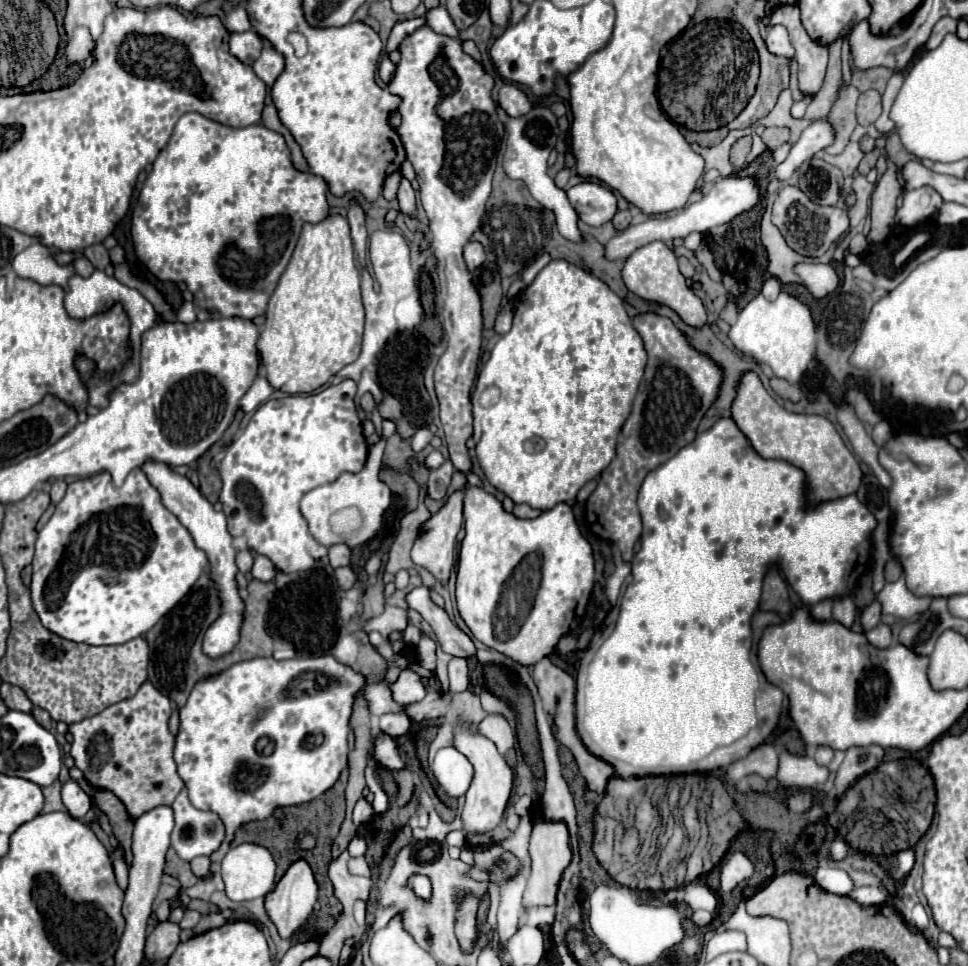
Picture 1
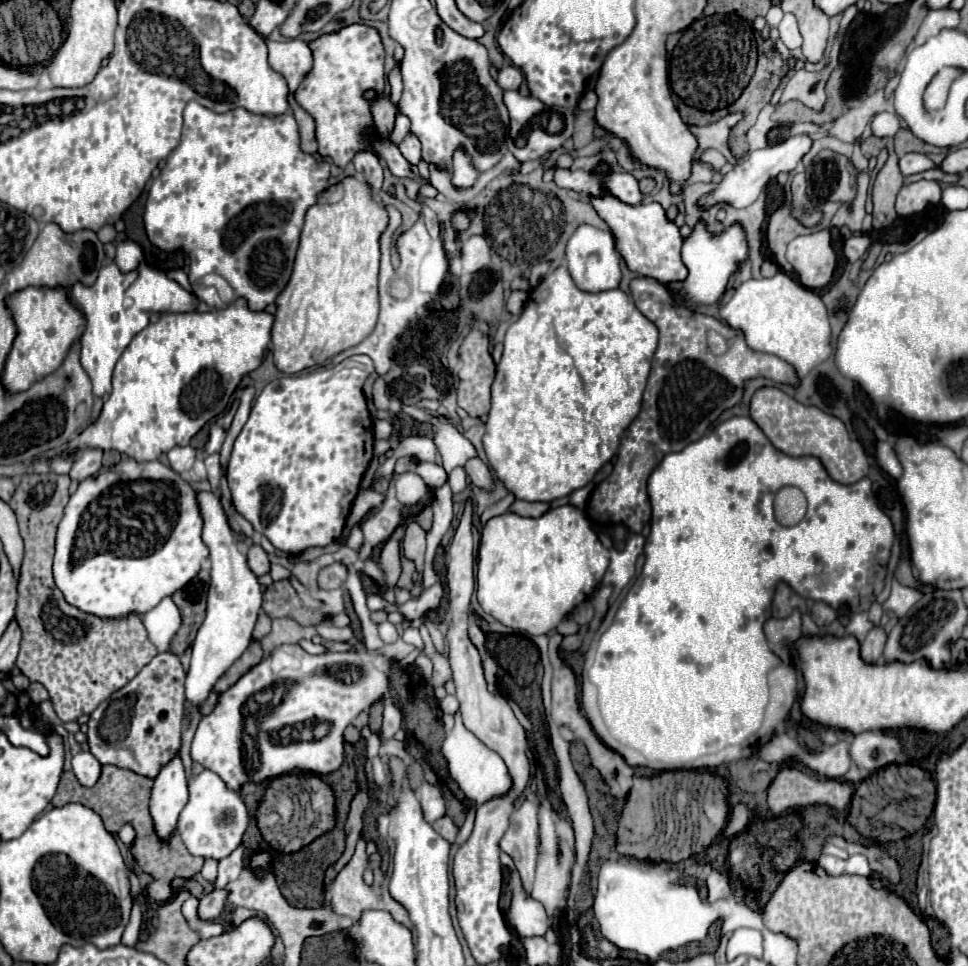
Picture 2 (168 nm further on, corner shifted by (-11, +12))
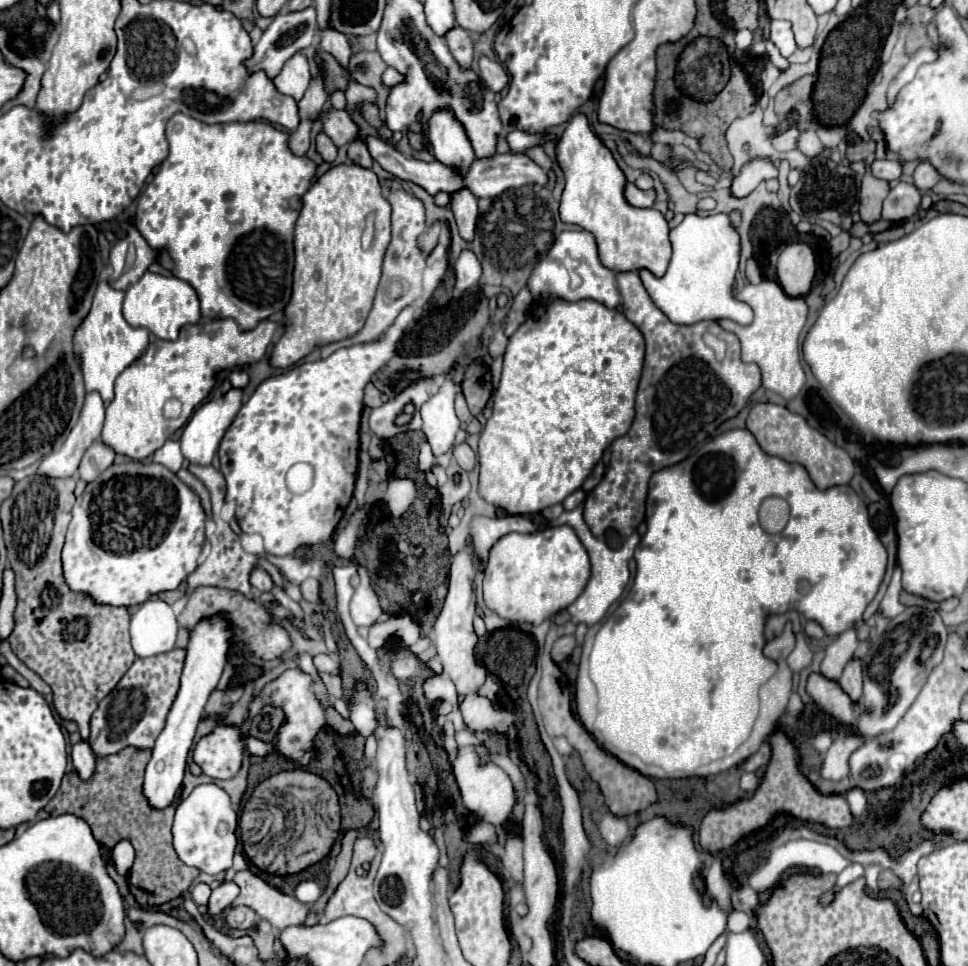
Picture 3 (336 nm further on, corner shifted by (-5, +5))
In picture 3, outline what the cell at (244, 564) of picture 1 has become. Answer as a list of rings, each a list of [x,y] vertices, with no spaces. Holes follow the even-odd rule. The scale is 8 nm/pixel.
[[[257,567],[257,569],[251,573],[251,585],[257,587],[257,589],[263,593],[263,591],[271,591],[273,581],[271,581],[271,577],[269,577],[269,573],[267,573],[265,569],[259,569],[259,567]]]

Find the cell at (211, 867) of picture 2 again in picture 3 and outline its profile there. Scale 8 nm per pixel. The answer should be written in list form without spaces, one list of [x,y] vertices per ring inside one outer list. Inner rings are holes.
[[[199,883],[199,885],[195,885],[195,887],[191,889],[193,901],[195,901],[197,905],[201,905],[201,907],[207,907],[209,895],[211,895],[211,889],[209,889],[209,885],[205,885],[205,883]]]

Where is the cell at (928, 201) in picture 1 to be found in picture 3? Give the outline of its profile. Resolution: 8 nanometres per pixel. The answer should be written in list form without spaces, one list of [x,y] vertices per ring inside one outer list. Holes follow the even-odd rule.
[[[897,183],[883,201],[883,219],[885,221],[903,221],[911,219],[919,211],[921,193],[911,183]]]

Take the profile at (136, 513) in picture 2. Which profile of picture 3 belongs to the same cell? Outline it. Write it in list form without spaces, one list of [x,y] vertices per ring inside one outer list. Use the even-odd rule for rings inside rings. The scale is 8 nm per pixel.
[[[127,461],[115,465],[113,475],[95,481],[95,487],[73,507],[73,519],[63,547],[63,571],[67,585],[77,593],[89,593],[97,603],[129,607],[147,601],[161,591],[173,591],[195,571],[205,543],[205,511],[201,499],[167,467],[159,463]]]

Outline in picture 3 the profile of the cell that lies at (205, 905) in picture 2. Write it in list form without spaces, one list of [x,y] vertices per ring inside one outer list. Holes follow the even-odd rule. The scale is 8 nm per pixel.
[[[225,881],[217,889],[213,889],[209,899],[209,917],[225,911],[235,901],[237,895],[239,895],[239,887],[233,881]]]

